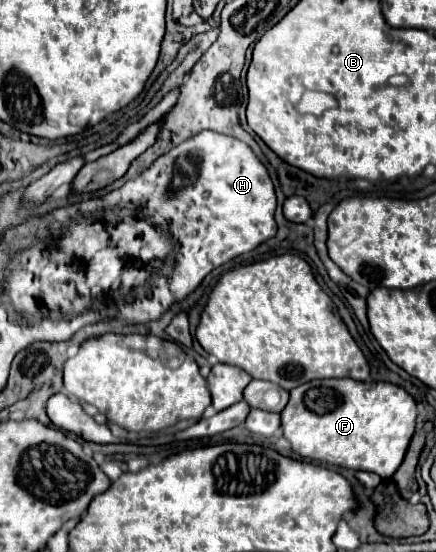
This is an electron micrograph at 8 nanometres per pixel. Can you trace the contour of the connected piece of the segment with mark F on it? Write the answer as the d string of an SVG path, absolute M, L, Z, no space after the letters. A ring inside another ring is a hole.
M315 379L289 391L287 407L281 411L281 429L293 453L303 459L373 471L389 479L403 461L415 431L415 419L417 407L413 397L393 383Z

